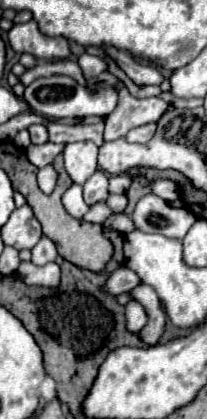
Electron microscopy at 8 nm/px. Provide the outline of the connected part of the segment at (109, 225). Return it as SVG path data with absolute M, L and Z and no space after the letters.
M111 214L111 216L105 220L103 228L105 228L107 232L117 230L117 232L121 232L121 234L127 234L127 232L131 232L135 226L133 226L133 220L131 220L127 214Z

